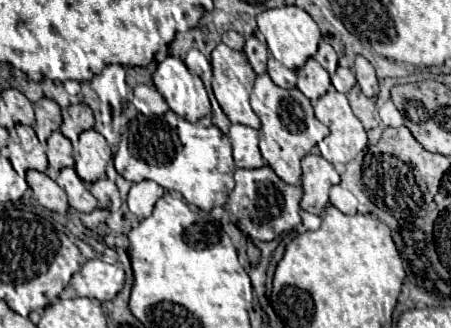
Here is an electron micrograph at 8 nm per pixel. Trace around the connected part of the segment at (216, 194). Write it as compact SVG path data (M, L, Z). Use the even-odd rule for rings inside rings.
M174 111L160 117L134 117L122 133L114 165L126 181L150 179L166 191L180 193L190 205L196 205L206 213L214 207L224 207L234 189L236 167L230 139L218 127L188 123Z

